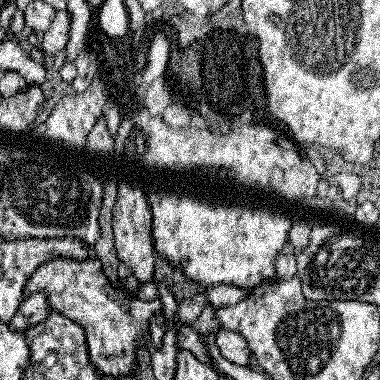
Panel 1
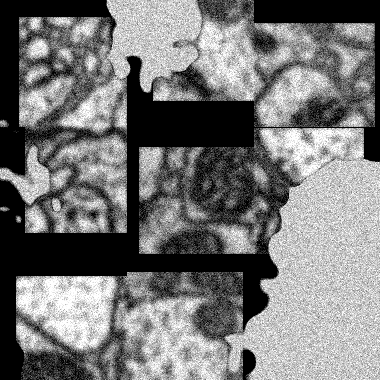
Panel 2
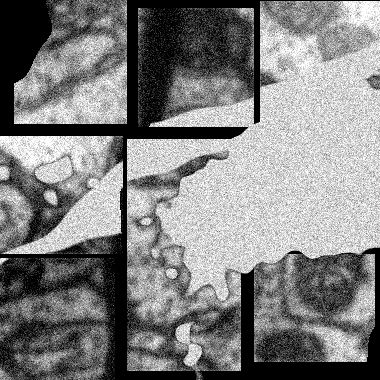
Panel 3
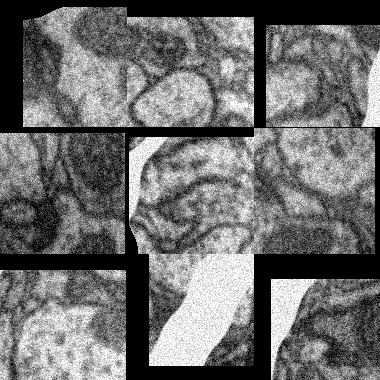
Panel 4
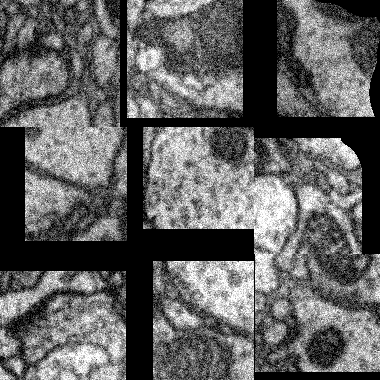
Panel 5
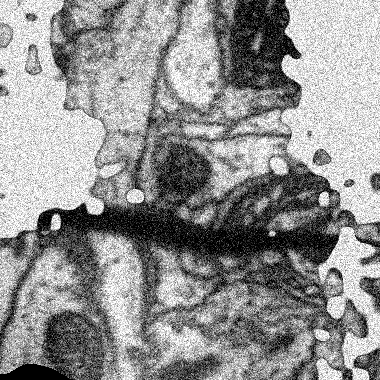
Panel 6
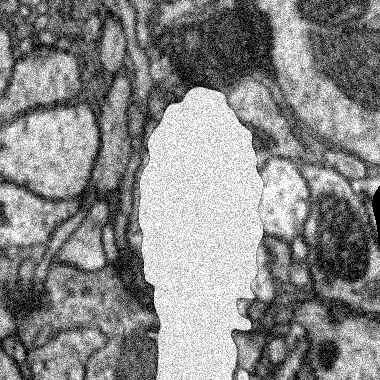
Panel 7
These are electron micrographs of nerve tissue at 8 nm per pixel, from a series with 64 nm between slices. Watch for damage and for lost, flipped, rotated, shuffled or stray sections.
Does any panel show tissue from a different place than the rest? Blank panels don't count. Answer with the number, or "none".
6

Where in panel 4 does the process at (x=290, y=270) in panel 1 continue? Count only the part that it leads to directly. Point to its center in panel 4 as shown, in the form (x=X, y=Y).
(x=61, y=178)

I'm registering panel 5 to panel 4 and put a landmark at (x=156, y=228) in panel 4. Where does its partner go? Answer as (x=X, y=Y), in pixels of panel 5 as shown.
(x=2, y=345)

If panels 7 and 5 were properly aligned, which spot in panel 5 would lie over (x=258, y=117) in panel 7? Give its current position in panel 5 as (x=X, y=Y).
(x=281, y=107)

